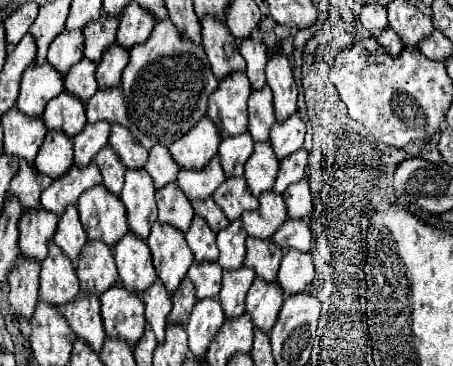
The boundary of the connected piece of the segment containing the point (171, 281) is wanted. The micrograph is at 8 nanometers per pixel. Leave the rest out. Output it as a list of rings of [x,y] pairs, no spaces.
[[[155,221],[151,225],[147,245],[151,247],[157,275],[171,295],[187,275],[189,265],[193,263],[193,253],[185,243],[185,235],[171,225]]]

